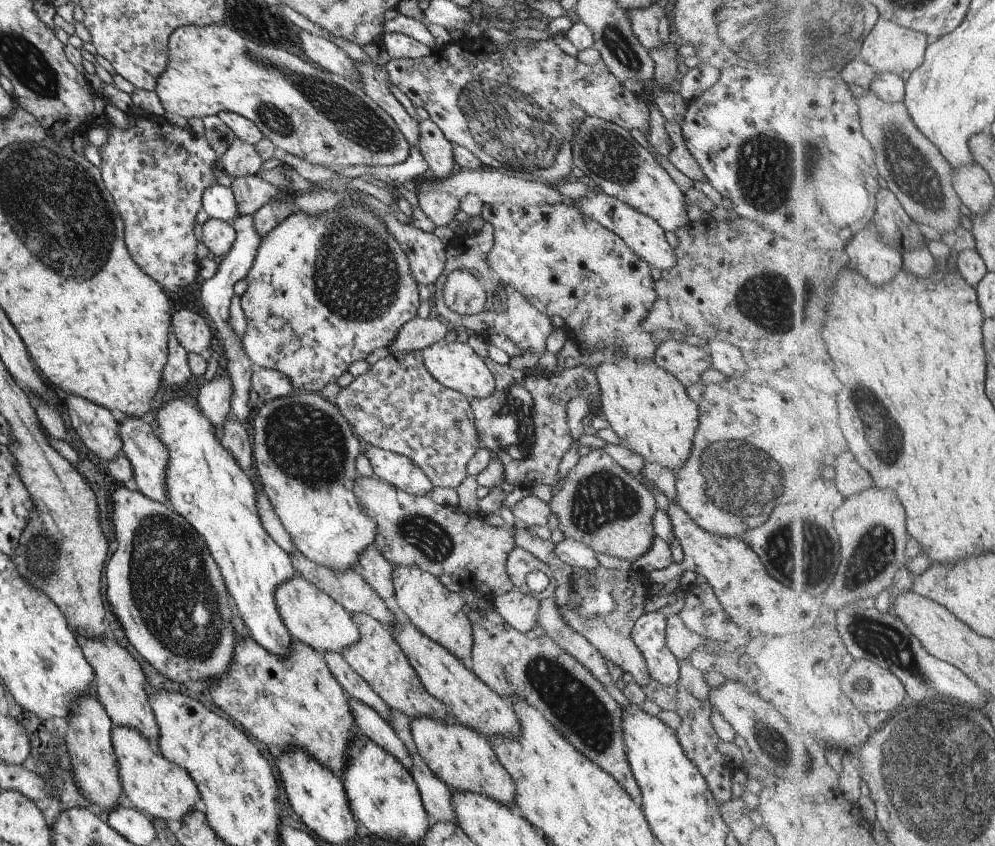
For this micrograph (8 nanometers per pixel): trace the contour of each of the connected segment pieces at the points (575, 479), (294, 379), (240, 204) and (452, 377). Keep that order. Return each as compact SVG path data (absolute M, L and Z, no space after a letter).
M592 449L578 458L556 493L548 500L548 507L557 518L557 526L565 539L573 539L586 544L594 553L615 556L621 560L634 561L648 551L654 532L652 516L657 508L655 499L633 475L617 465L607 453L601 449Z
M343 203L337 209L329 209L316 215L306 215L301 211L291 212L275 228L260 238L251 268L245 275L246 289L240 296L240 307L246 320L245 334L241 338L242 349L251 362L263 369L275 369L290 378L294 392L319 393L325 384L335 382L351 362L363 360L375 348L391 347L398 330L416 315L418 308L417 284L405 253L400 244L389 234L382 220L361 203Z
M257 174L246 177L232 177L230 187L237 205L237 215L252 215L260 206L278 197L283 191L271 186Z
M443 338L421 350L418 355L429 374L439 384L460 392L468 400L485 398L493 392L494 384L491 372L483 363L483 358L478 356L466 343L460 343L457 340L447 342Z

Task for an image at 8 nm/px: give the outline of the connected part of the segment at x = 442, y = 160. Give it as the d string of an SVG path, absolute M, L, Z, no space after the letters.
M431 119L418 122L418 149L428 166L427 175L433 179L446 177L454 164L452 143Z

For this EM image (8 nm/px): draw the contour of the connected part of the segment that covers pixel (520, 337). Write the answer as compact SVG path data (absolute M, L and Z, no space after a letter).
M449 256L447 262L445 262L445 268L443 272L435 279L433 283L436 295L431 298L430 304L432 313L442 320L451 322L455 327L463 326L473 331L476 335L487 338L489 335L504 334L507 338L511 339L513 344L516 344L521 350L522 354L529 350L529 352L537 352L541 355L545 352L545 339L554 326L551 325L549 317L541 314L520 292L517 292L511 285L505 285L505 304L499 306L499 310L485 309L477 314L455 314L451 312L444 303L440 293L442 286L444 285L446 276L457 268L457 258L455 256Z

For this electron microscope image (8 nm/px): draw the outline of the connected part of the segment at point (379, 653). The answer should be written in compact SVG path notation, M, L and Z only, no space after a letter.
M351 613L350 615L357 627L358 637L354 643L340 650L344 661L371 687L389 709L400 710L408 716L409 720L413 717L428 716L447 722L450 715L446 706L424 689L416 672L392 639L389 630L368 614Z

